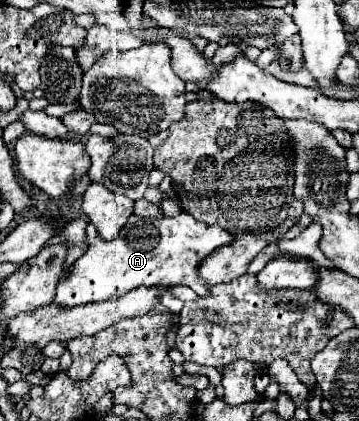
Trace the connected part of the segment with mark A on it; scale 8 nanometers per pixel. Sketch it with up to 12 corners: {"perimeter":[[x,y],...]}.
{"perimeter":[[132,215],[59,277],[53,305],[139,285],[209,289],[197,263],[233,237],[195,221]]}

